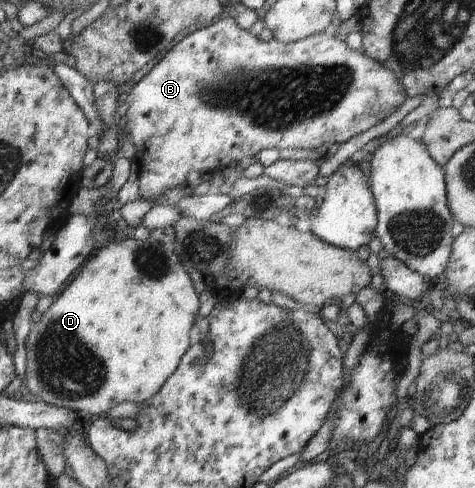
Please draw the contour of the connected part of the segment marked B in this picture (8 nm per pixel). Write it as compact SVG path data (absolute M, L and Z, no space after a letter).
M222 16L212 25L202 30L196 30L193 34L188 34L186 38L180 40L176 46L163 56L162 60L132 88L128 94L126 103L128 110L123 119L130 141L136 146L135 159L140 164L141 174L138 178L140 182L140 196L138 200L154 201L160 198L164 192L184 186L187 184L188 174L192 171L200 173L220 172L222 168L227 168L230 162L240 163L243 158L253 157L265 149L283 150L287 148L316 149L324 144L342 144L357 135L367 132L370 128L382 123L388 116L391 116L398 107L402 106L408 98L406 88L402 82L394 76L392 70L388 70L384 64L369 58L366 54L350 49L344 39L330 35L328 31L308 36L302 40L292 42L292 44L282 44L276 40L263 42L258 37L252 36L247 30L242 30L231 17Z

